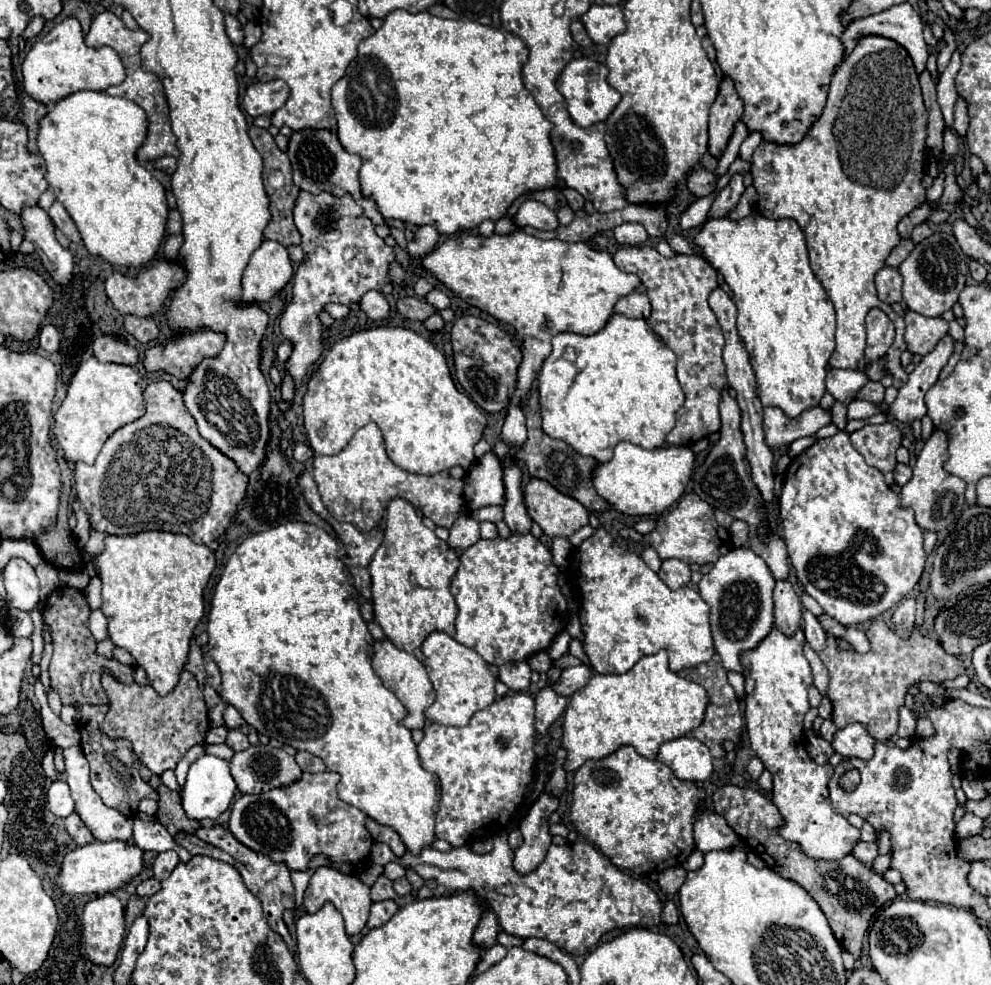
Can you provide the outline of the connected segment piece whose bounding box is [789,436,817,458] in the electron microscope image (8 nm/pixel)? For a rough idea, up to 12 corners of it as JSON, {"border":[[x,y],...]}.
{"border":[[799,438],[789,446],[789,456],[795,458],[813,446],[817,438]]}

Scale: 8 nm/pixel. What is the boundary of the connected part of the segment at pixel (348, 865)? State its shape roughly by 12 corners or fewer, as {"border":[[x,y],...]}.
{"border":[[333,772],[243,794],[229,832],[289,870],[357,874],[367,816]]}

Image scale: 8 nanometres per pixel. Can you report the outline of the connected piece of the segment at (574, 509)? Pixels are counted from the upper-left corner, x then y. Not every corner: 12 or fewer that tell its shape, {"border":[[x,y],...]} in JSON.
{"border":[[531,478],[523,502],[549,538],[569,538],[589,522],[577,500]]}

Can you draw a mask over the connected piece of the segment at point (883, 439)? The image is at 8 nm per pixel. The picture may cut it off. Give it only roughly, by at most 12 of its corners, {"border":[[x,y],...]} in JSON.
{"border":[[891,422],[865,426],[851,444],[881,472],[895,468],[901,432]]}

